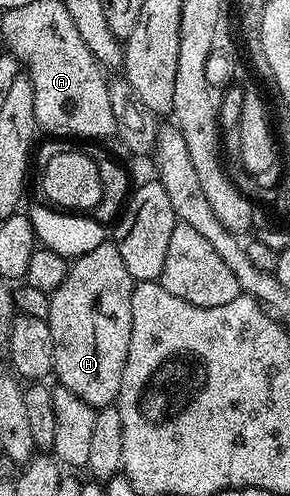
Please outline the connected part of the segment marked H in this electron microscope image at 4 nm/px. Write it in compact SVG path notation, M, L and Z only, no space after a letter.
M107 240L97 245L92 252L87 252L79 258L73 259L70 262L70 271L64 280L64 284L60 284L60 288L56 288L54 293L50 295L50 317L48 321L52 332L52 344L56 348L53 377L56 379L57 385L68 388L68 392L76 392L76 396L80 396L80 400L84 400L84 404L97 408L99 406L112 406L117 403L120 380L124 380L124 364L128 360L128 344L132 340L132 292L135 285L134 277L128 272L128 267L120 256L117 244L113 240Z

